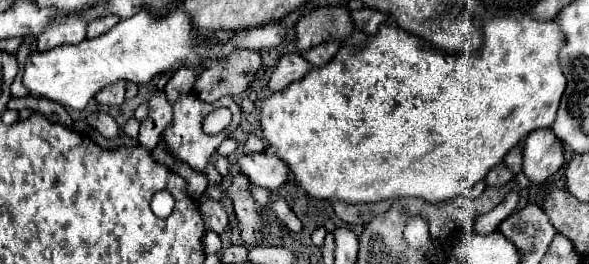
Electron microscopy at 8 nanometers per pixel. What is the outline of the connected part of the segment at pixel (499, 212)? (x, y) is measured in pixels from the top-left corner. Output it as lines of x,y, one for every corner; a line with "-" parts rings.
513,188
513,192
509,192
509,196
505,196
505,200
501,204
497,204
491,212
487,212
487,214
483,214
483,216
479,216
475,220
475,232
477,234
489,234
489,232
497,230
499,224
507,216
513,214
513,210
517,208
517,204
519,204
519,196
517,196
517,190

